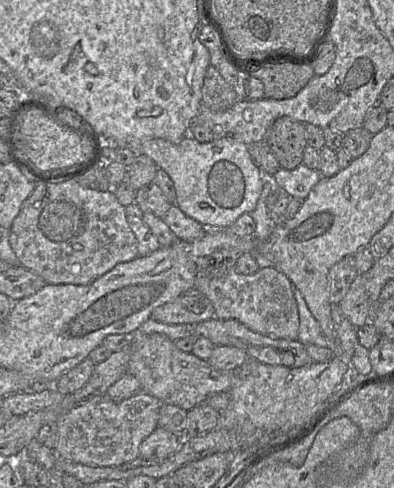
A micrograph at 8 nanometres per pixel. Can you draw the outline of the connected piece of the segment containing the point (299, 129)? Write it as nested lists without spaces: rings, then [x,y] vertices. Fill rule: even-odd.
[[[288,116],[275,120],[269,128],[265,142],[277,158],[280,167],[293,170],[302,163],[306,148],[305,124]]]

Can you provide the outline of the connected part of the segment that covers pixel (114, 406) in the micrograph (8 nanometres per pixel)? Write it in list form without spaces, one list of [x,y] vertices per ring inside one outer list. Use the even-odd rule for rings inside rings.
[[[145,392],[120,402],[113,401],[107,394],[95,396],[64,412],[58,419],[56,454],[61,459],[90,466],[110,467],[131,462],[139,457],[142,441],[158,428],[159,411],[162,405],[159,399]]]

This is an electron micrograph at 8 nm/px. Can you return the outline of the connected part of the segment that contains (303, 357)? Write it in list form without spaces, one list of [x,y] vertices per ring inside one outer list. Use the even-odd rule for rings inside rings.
[[[212,318],[196,324],[193,328],[196,336],[209,339],[215,346],[232,346],[246,350],[249,358],[266,365],[298,368],[313,362],[306,352],[305,346],[298,339],[285,340],[265,336],[250,330],[247,326],[234,319],[220,320]]]

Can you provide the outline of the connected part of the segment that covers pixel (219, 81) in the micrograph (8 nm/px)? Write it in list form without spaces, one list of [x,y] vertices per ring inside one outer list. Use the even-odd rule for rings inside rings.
[[[209,65],[202,85],[201,106],[213,112],[221,112],[237,101],[234,87],[225,81],[215,66]]]

